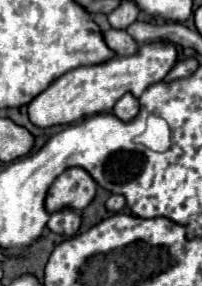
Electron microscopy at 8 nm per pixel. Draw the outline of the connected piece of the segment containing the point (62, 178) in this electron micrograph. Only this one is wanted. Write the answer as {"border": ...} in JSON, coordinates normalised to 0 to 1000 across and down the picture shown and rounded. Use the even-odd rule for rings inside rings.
{"border":[[[337,587],[248,650],[228,678],[228,734],[287,741],[317,727],[416,734],[475,678],[475,636],[416,587]]]}

